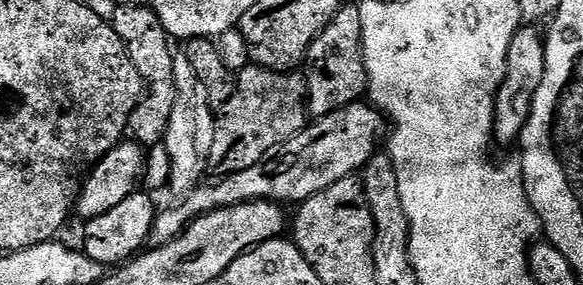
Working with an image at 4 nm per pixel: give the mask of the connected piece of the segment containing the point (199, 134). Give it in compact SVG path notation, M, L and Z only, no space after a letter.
M187 54L176 56L174 86L176 87L174 114L170 114L170 126L164 135L163 145L170 154L170 192L173 192L176 198L183 198L199 188L205 177L209 175L208 163L210 149L214 147L216 116L214 106L206 94L206 86L198 70L190 66L190 58Z

